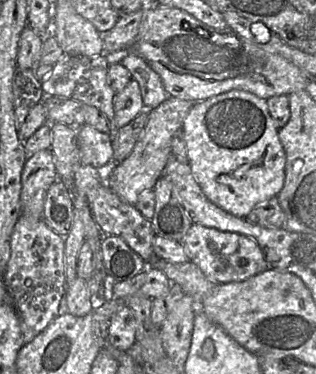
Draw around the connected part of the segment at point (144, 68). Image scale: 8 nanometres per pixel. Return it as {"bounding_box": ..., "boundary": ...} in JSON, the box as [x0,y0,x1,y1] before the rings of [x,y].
{"bounding_box":[121,50,169,112],"boundary":[[[129,50],[121,64],[130,72],[132,79],[138,83],[144,109],[150,112],[169,97],[160,76],[138,53]]]}

